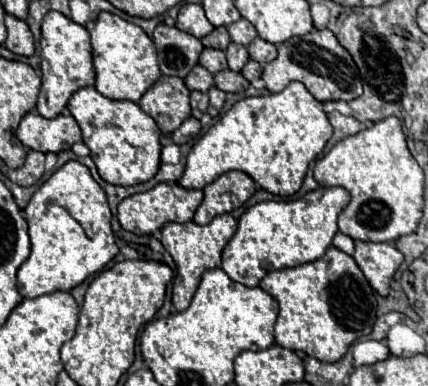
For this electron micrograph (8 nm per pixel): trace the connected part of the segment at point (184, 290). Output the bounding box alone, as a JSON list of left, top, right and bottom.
[161,214,237,312]

